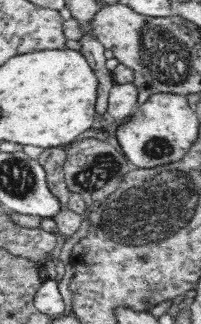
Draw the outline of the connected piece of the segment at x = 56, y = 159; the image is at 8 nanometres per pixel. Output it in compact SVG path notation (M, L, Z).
M64 146L44 148L38 156L38 161L43 165L48 179L48 188L61 201L61 208L65 208L69 189L65 185L64 162L66 159L66 149Z

